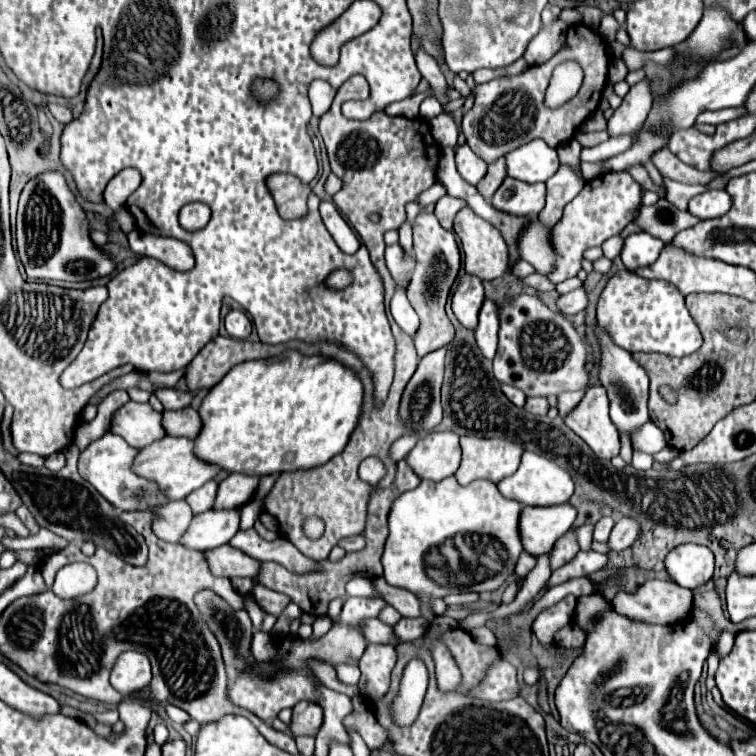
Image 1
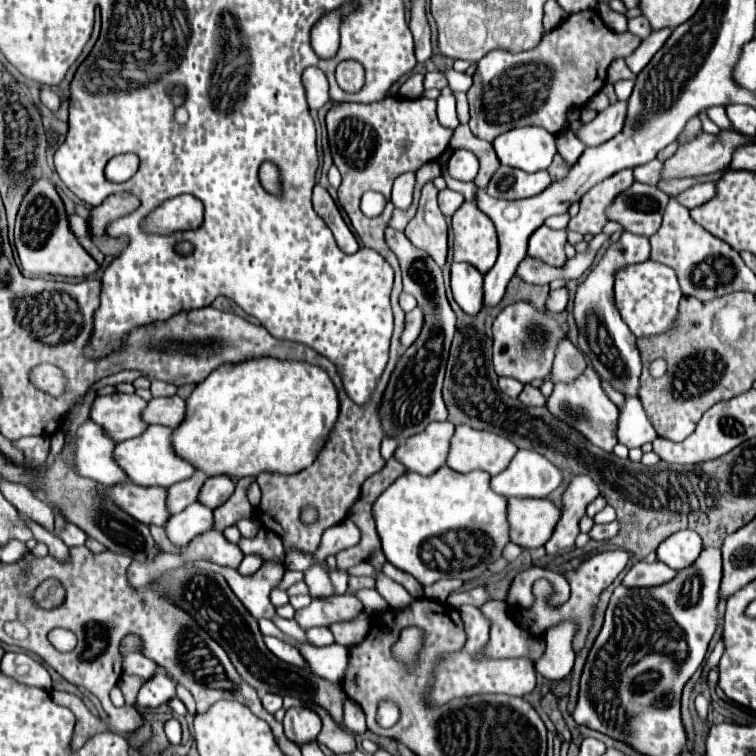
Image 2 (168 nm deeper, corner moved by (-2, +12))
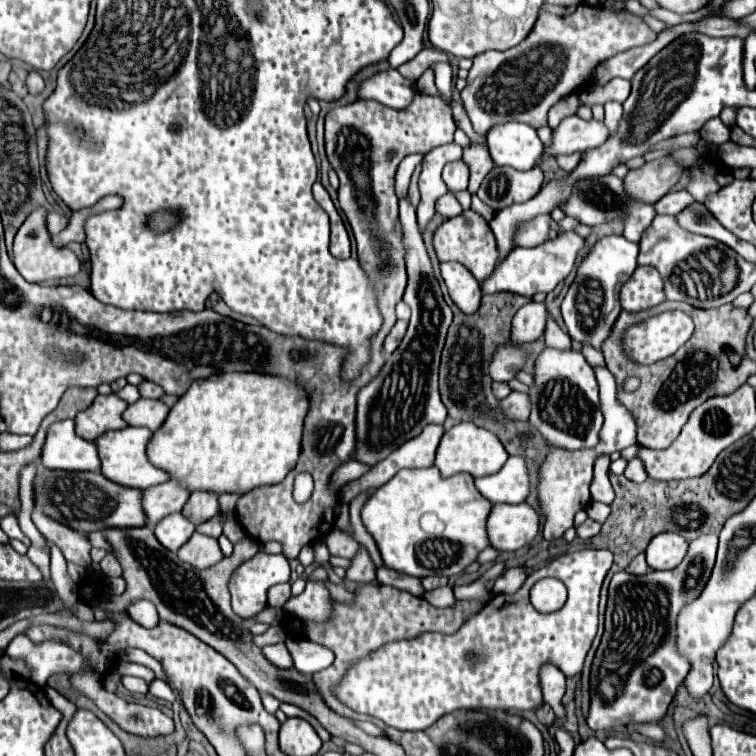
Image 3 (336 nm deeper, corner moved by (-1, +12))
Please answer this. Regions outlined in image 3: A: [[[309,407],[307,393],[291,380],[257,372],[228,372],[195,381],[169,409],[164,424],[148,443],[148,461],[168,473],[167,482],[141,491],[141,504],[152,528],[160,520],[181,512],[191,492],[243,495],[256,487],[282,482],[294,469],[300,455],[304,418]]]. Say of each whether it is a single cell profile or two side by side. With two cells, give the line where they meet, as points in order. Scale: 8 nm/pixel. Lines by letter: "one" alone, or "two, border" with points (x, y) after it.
A: two, border (169, 479), (178, 480), (189, 493)

